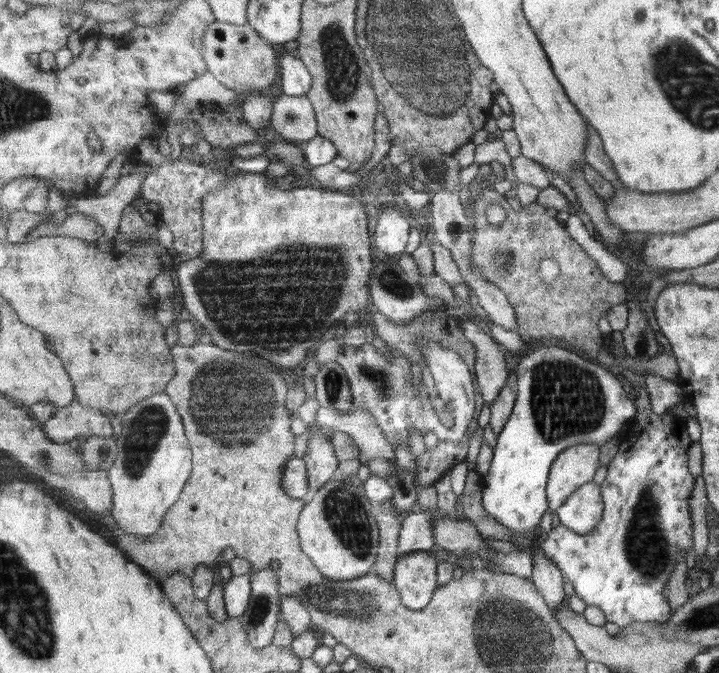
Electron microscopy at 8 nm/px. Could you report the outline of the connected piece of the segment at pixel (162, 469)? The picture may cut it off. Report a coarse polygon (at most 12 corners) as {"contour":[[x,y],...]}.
{"contour":[[168,393],[134,404],[108,471],[118,528],[158,534],[194,469]]}

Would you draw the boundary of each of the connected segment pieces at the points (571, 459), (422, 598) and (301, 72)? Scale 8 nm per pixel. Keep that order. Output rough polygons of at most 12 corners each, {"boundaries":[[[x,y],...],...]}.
{"boundaries":[[[600,446],[561,453],[548,480],[550,510],[593,482]],[[428,551],[398,558],[394,583],[407,608],[423,610],[438,590]],[[279,56],[283,94],[307,95],[313,75],[298,56]]]}

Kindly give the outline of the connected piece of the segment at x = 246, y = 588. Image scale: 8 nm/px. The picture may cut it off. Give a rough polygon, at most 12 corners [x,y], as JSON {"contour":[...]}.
{"contour":[[249,572],[224,584],[230,617],[239,619],[250,608]]}

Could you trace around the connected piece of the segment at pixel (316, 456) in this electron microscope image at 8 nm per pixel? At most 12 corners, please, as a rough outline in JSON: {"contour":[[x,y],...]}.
{"contour":[[312,433],[304,460],[312,492],[340,464],[334,444]]}

